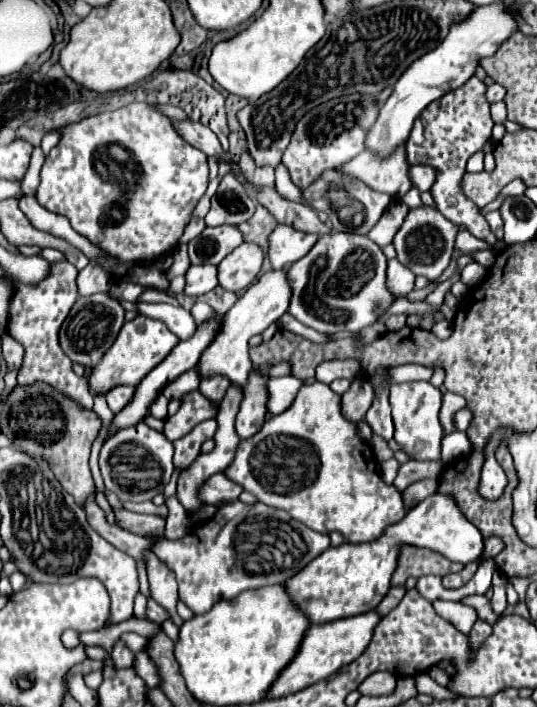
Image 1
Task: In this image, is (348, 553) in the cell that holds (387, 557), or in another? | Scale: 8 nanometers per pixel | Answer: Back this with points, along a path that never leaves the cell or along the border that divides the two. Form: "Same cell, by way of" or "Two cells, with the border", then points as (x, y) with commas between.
Same cell, by way of (381, 572)

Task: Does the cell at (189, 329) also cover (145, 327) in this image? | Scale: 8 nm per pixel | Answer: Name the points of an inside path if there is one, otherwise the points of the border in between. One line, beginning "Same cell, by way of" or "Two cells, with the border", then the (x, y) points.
Two cells, with the border (138, 315), (145, 315), (149, 318), (160, 320), (172, 333), (175, 333), (175, 336), (180, 341)

